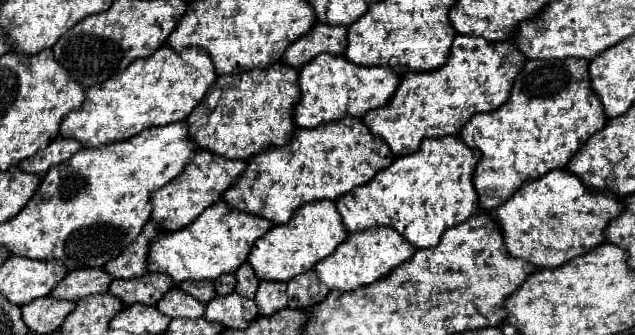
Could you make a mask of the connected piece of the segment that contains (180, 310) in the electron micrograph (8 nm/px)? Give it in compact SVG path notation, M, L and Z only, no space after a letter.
M173 288L159 300L157 310L171 318L201 318L205 314L205 304L181 288Z

